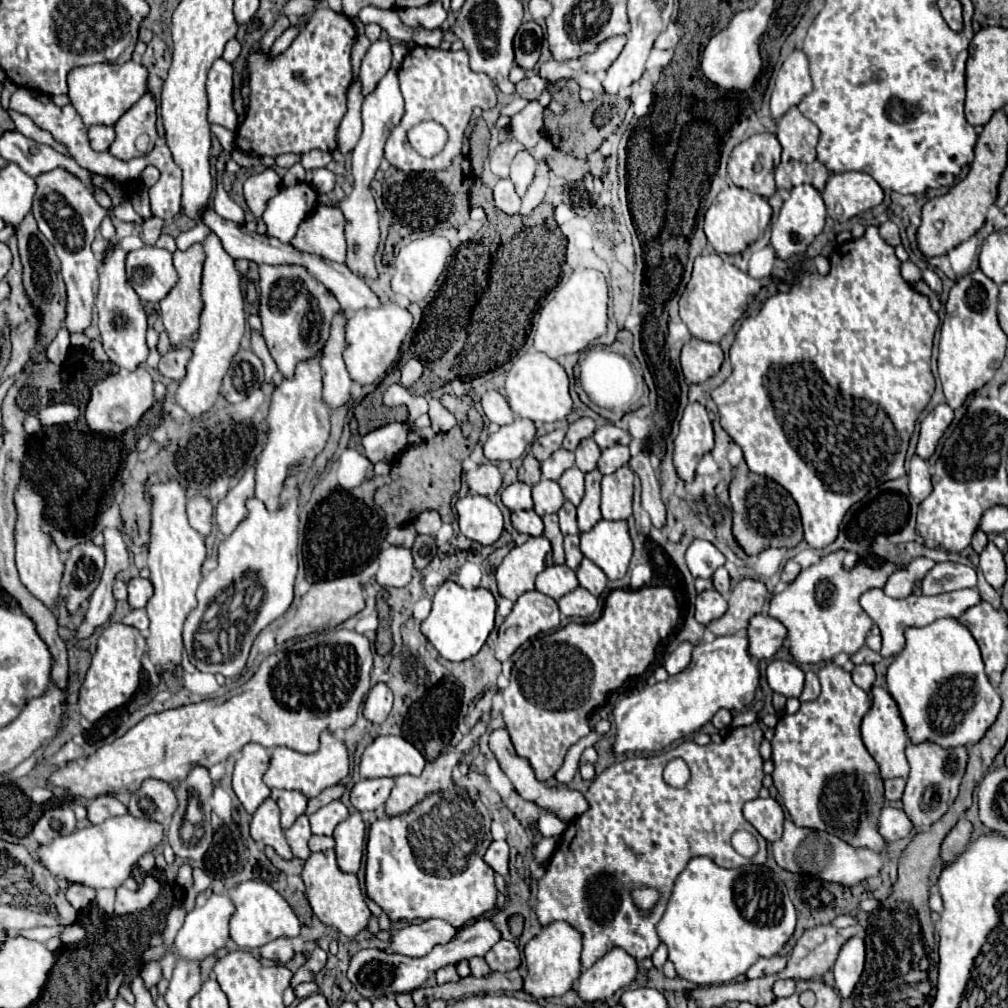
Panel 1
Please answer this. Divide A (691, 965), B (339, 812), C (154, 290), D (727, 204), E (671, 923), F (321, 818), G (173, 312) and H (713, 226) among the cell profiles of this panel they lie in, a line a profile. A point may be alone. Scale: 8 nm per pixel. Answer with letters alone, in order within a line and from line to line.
A E
B F
C
D H
G

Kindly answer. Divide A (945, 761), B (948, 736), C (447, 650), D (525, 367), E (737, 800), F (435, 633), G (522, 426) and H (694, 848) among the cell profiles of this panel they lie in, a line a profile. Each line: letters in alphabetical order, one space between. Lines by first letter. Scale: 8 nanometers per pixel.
A
B
C F
D
E H
G

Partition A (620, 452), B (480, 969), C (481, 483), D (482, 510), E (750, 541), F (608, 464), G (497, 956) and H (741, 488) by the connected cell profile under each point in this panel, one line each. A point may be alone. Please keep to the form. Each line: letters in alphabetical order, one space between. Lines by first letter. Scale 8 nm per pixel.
A F
B
C
D
E H
G

